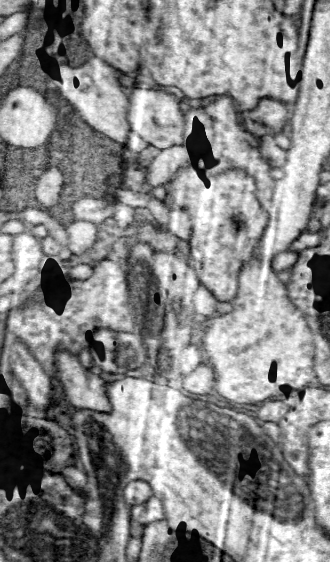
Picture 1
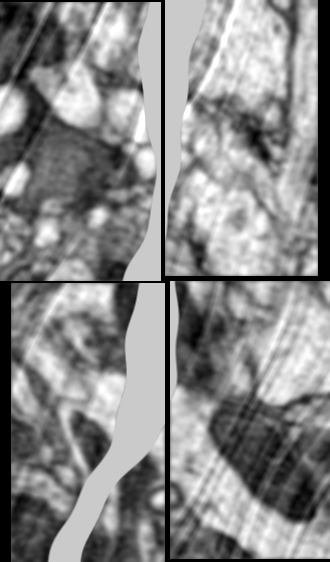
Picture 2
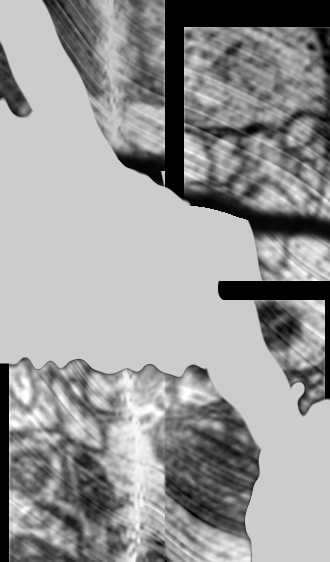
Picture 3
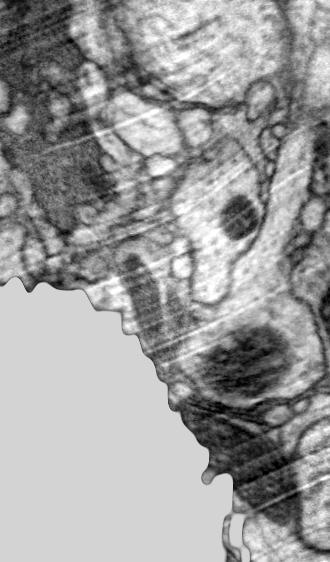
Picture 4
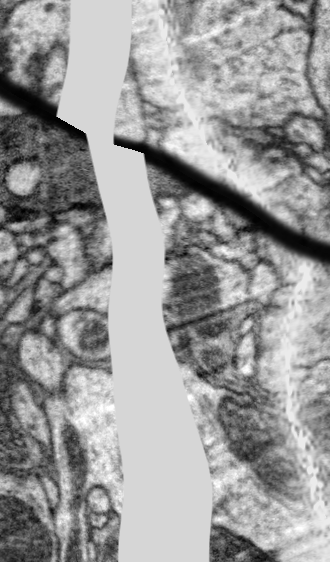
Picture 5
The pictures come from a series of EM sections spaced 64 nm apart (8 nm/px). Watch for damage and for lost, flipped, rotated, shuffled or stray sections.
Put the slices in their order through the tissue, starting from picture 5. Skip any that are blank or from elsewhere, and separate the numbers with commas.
5, 2, 1, 3, 4

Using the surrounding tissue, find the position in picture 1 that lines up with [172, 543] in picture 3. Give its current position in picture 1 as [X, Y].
[216, 525]

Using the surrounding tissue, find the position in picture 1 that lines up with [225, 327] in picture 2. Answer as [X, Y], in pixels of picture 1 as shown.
[189, 323]

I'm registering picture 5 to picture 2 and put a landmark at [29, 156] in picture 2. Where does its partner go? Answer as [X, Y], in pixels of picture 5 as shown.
[38, 149]

